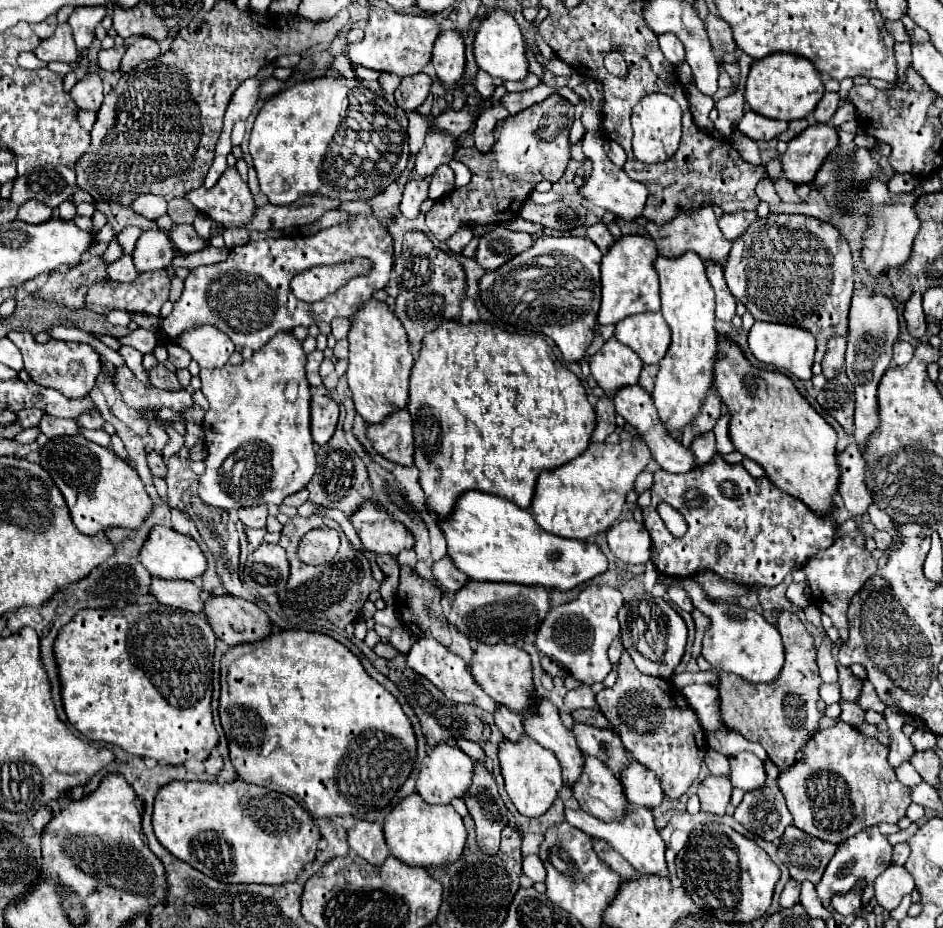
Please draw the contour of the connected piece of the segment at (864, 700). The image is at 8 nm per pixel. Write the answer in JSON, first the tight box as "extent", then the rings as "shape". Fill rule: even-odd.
{"extent":[856,681,886,713],"shape":[[[864,681],[864,685],[862,685],[862,691],[860,691],[860,697],[858,697],[858,701],[856,701],[862,709],[874,710],[878,713],[883,713],[886,705],[878,699],[878,695],[876,695],[876,691],[874,691],[874,687],[868,683],[868,681]]]}

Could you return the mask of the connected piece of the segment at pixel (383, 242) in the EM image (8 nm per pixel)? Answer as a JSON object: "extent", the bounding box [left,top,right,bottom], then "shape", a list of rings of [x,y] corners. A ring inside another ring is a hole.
{"extent":[162,215,392,351],"shape":[[[358,215],[348,225],[334,225],[314,235],[250,241],[242,247],[234,247],[226,261],[190,271],[184,281],[182,297],[174,303],[174,311],[162,319],[162,333],[170,343],[178,343],[182,333],[208,323],[226,333],[236,347],[250,347],[256,351],[280,331],[292,331],[298,325],[310,327],[318,321],[330,323],[334,317],[354,317],[366,301],[372,299],[372,293],[384,289],[390,281],[392,253],[392,237],[374,215]],[[356,257],[364,257],[372,263],[370,273],[352,277],[322,301],[306,303],[290,293],[290,281],[298,273],[320,265],[350,263]]]}

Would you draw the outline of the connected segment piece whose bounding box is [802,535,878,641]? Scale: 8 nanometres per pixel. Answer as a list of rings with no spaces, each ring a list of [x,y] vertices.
[[[862,535],[836,537],[828,549],[822,549],[818,551],[818,555],[810,557],[802,569],[806,573],[814,603],[818,605],[820,611],[830,615],[834,627],[840,631],[840,637],[846,641],[848,639],[848,619],[846,619],[848,603],[854,597],[854,593],[866,583],[866,579],[870,579],[870,575],[874,575],[874,571],[878,569],[876,561],[872,559],[872,553],[866,549],[866,537]]]

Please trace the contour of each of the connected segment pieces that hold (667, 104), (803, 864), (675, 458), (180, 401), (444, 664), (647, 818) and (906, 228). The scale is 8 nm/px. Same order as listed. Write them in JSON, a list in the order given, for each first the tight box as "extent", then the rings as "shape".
[{"extent":[632,93,683,163],"shape":[[[657,93],[642,97],[632,111],[634,157],[644,163],[662,163],[670,159],[676,153],[681,140],[682,115],[683,112],[678,103],[668,95]]]},{"extent":[778,825,838,883],"shape":[[[788,825],[778,843],[778,857],[788,867],[792,879],[800,883],[802,881],[818,883],[836,849],[838,845],[814,839],[812,835],[800,831],[798,827]]]},{"extent":[614,387,696,473],"shape":[[[624,387],[622,391],[618,391],[618,395],[614,397],[614,407],[616,413],[622,415],[626,419],[626,423],[630,427],[634,427],[636,435],[642,439],[642,443],[646,443],[646,447],[650,449],[652,459],[668,473],[684,473],[690,471],[692,467],[696,467],[694,463],[694,455],[690,455],[690,449],[684,449],[682,443],[678,443],[670,433],[666,433],[666,425],[662,425],[656,407],[652,403],[652,397],[642,391],[642,387]]]},{"extent":[114,367,192,413],"shape":[[[116,367],[114,385],[122,395],[122,401],[138,411],[150,411],[150,407],[170,407],[178,413],[192,407],[190,393],[182,391],[162,391],[156,387],[142,387],[128,367]]]},{"extent":[406,639,494,713],"shape":[[[418,639],[410,653],[406,655],[406,663],[416,671],[420,673],[422,677],[426,677],[428,681],[432,681],[450,701],[454,703],[466,703],[466,705],[476,705],[476,707],[482,707],[484,711],[490,711],[494,713],[494,699],[490,699],[478,685],[476,681],[472,679],[470,671],[468,671],[468,665],[454,653],[450,653],[442,643],[438,643],[436,639]]]},{"extent":[564,803,668,877],"shape":[[[628,803],[626,813],[620,819],[614,819],[614,821],[600,821],[594,815],[582,811],[582,809],[578,809],[578,811],[566,809],[564,813],[566,813],[566,821],[570,825],[588,833],[590,837],[598,837],[598,839],[610,843],[640,875],[656,873],[656,875],[668,877],[668,869],[666,869],[666,861],[664,861],[666,845],[664,845],[660,833],[656,831],[656,827],[654,827],[654,817],[652,817],[652,811],[648,807],[638,807],[638,805]]]},{"extent":[860,179,920,277],"shape":[[[878,179],[876,183],[868,183],[866,191],[868,191],[866,197],[872,201],[870,205],[872,211],[868,215],[868,227],[864,229],[860,255],[862,255],[864,269],[874,277],[878,277],[882,273],[888,273],[888,269],[900,269],[902,265],[906,265],[906,261],[912,255],[912,245],[920,231],[920,219],[916,215],[918,195],[916,193],[890,195],[888,185]]]}]

